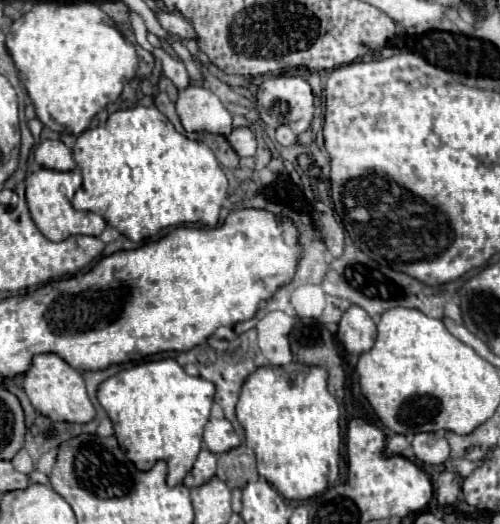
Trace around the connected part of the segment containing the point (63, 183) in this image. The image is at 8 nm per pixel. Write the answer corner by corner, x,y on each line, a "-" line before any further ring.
40,168
26,178
26,200
28,200
30,216
32,216
34,224
38,226
38,230
48,240
60,242
60,240
66,240
68,236
78,236
78,234
100,236
102,230
106,228
106,222
102,216
98,216
94,212
80,212
80,210
72,208
70,201
81,185
82,175
78,168
69,172

